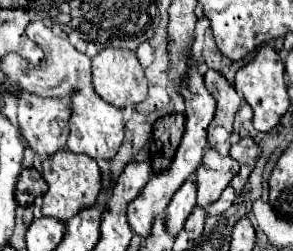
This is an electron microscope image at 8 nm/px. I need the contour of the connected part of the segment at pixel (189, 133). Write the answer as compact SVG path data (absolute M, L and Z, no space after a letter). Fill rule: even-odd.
M189 59L189 69L187 69L187 87L181 91L183 93L183 99L185 99L185 135L183 135L183 141L181 141L181 147L177 149L169 169L165 171L159 171L155 173L147 185L141 189L141 193L129 203L129 209L127 209L127 219L129 219L129 225L135 233L139 235L149 235L149 229L153 225L153 219L157 215L163 215L169 201L173 199L173 193L179 191L179 187L197 171L201 159L203 159L203 149L207 147L207 127L213 119L213 113L215 113L215 99L207 93L205 85L203 85L203 77L197 73L195 69L195 61Z

